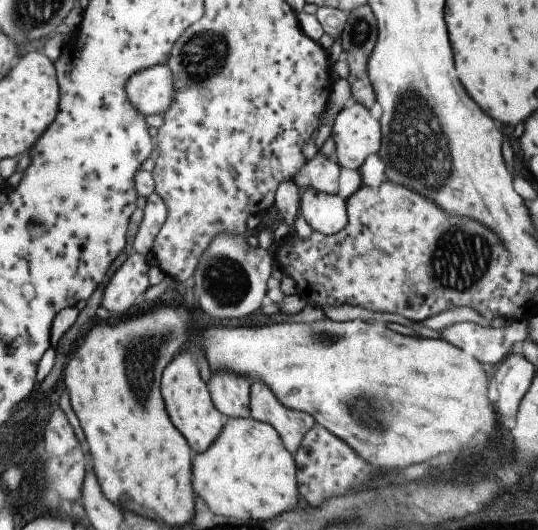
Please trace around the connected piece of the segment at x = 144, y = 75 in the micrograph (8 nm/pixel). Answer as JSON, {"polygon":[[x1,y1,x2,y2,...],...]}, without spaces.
{"polygon":[[165,64,140,69,128,77,124,93,128,103,142,116,162,116,174,95,172,73]]}

